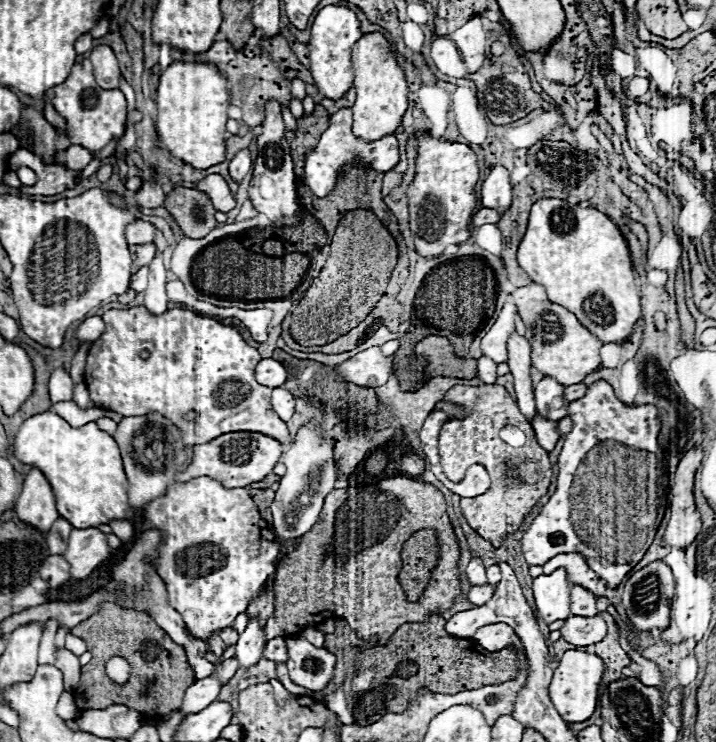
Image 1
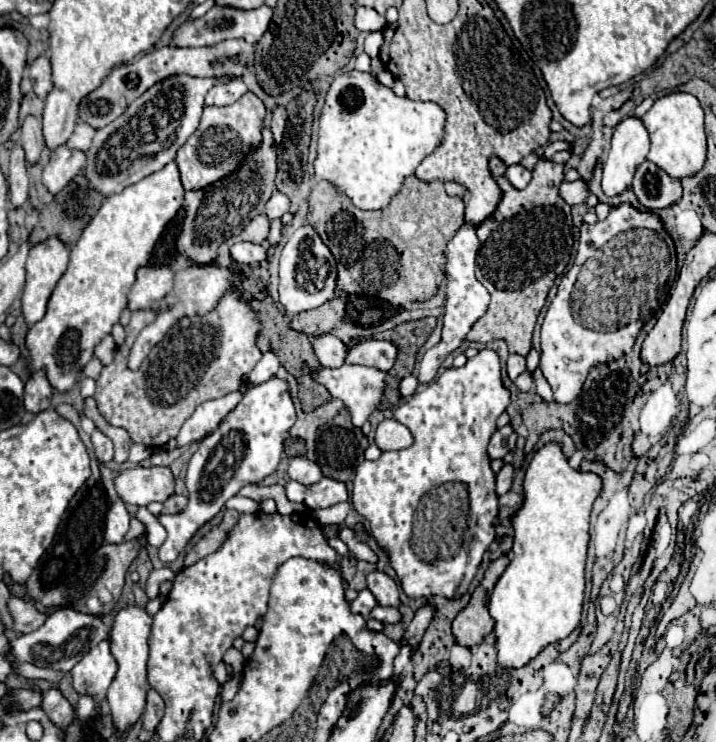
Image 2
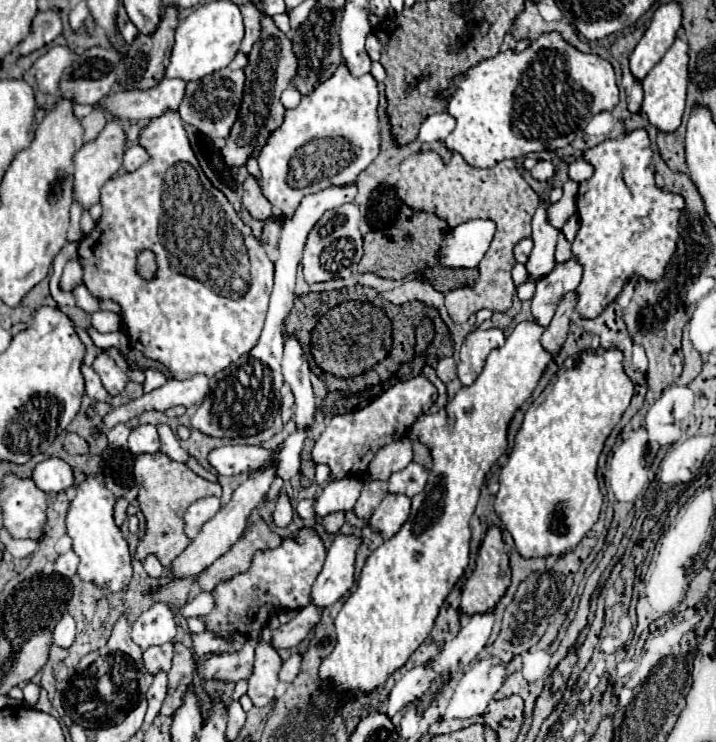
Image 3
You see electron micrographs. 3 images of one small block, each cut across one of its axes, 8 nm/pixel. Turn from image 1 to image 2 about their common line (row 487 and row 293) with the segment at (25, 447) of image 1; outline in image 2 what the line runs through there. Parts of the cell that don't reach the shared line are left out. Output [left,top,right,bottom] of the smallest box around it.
[26,162,184,392]

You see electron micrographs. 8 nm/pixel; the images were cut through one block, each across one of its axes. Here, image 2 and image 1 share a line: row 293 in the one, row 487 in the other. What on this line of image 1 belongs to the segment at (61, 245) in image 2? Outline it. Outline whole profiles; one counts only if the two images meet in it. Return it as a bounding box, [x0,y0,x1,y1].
[14,468,60,532]

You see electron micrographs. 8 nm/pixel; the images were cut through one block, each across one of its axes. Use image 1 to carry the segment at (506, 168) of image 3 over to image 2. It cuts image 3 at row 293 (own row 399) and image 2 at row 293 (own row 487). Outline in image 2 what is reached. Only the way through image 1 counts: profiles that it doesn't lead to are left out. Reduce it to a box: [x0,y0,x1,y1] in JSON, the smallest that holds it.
[466,156,572,356]

